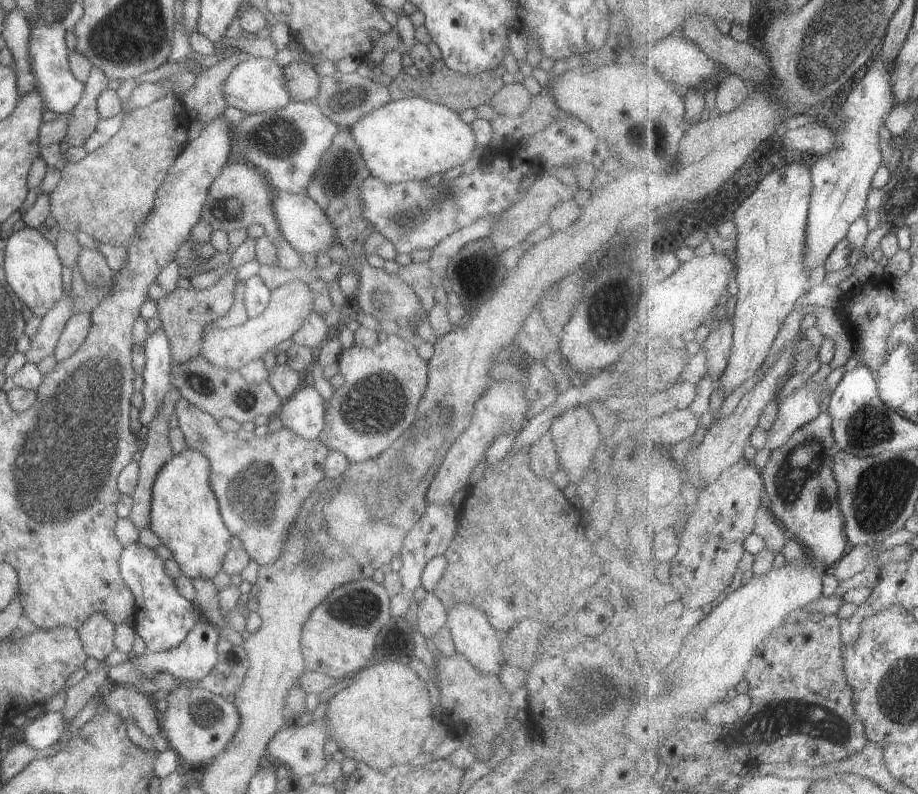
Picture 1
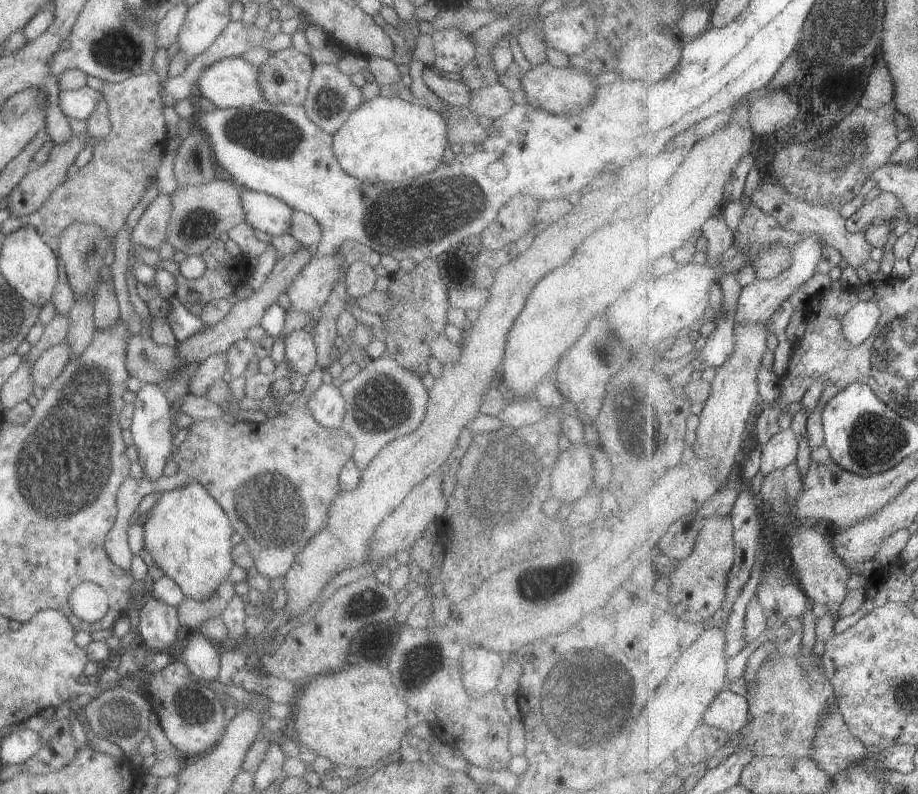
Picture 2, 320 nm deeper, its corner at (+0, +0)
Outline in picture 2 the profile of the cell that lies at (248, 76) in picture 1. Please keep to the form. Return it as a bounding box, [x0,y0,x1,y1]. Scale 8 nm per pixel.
[195,57,262,108]

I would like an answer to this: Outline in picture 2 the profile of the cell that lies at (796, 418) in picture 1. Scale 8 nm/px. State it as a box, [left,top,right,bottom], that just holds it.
[760,429,799,476]

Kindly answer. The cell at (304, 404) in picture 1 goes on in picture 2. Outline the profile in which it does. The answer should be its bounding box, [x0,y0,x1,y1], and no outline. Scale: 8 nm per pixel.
[305,383,345,427]

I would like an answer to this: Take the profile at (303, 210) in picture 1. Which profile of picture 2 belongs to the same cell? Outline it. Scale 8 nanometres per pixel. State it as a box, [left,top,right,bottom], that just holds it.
[240,189,292,236]

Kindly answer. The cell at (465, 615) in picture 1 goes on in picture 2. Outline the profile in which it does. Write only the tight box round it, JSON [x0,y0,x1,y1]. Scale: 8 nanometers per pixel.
[461,648,501,698]

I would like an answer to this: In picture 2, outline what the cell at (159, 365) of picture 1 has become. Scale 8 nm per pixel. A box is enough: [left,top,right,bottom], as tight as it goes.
[128,383,175,482]

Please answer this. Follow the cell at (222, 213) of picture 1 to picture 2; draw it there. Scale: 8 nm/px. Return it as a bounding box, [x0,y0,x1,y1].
[165,178,244,256]

